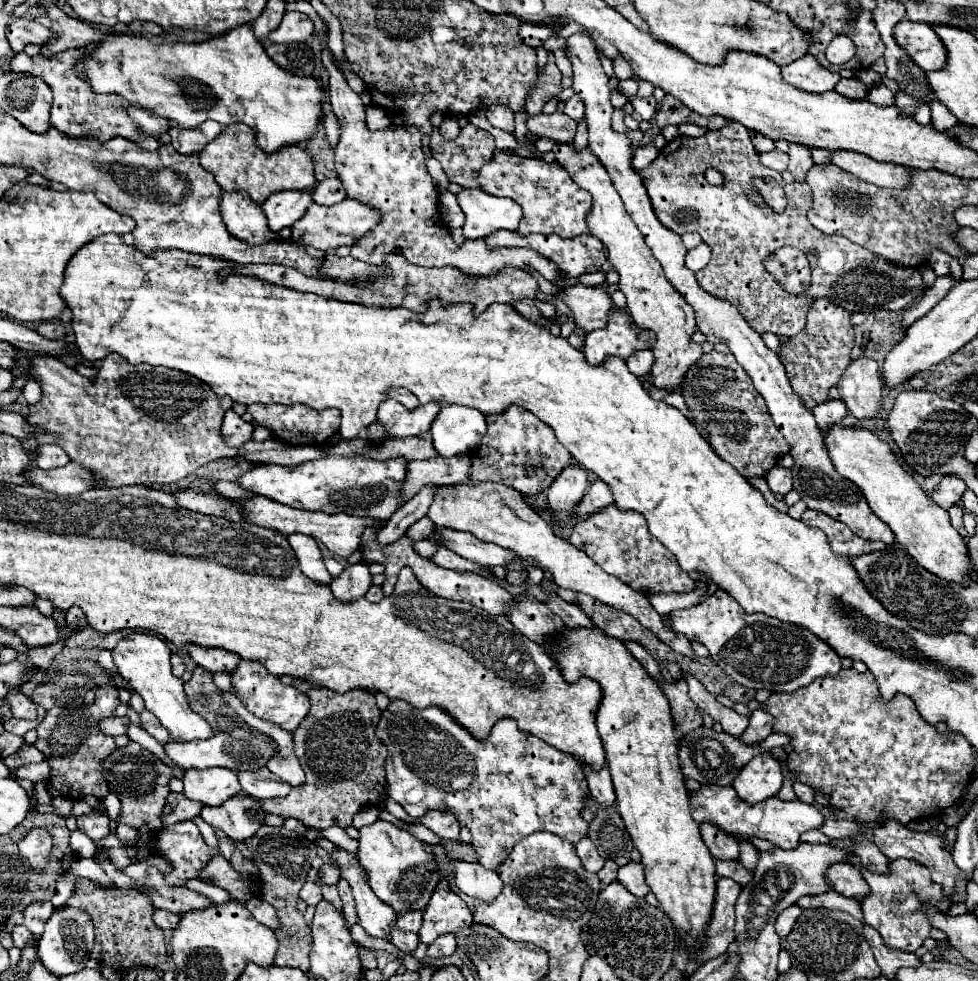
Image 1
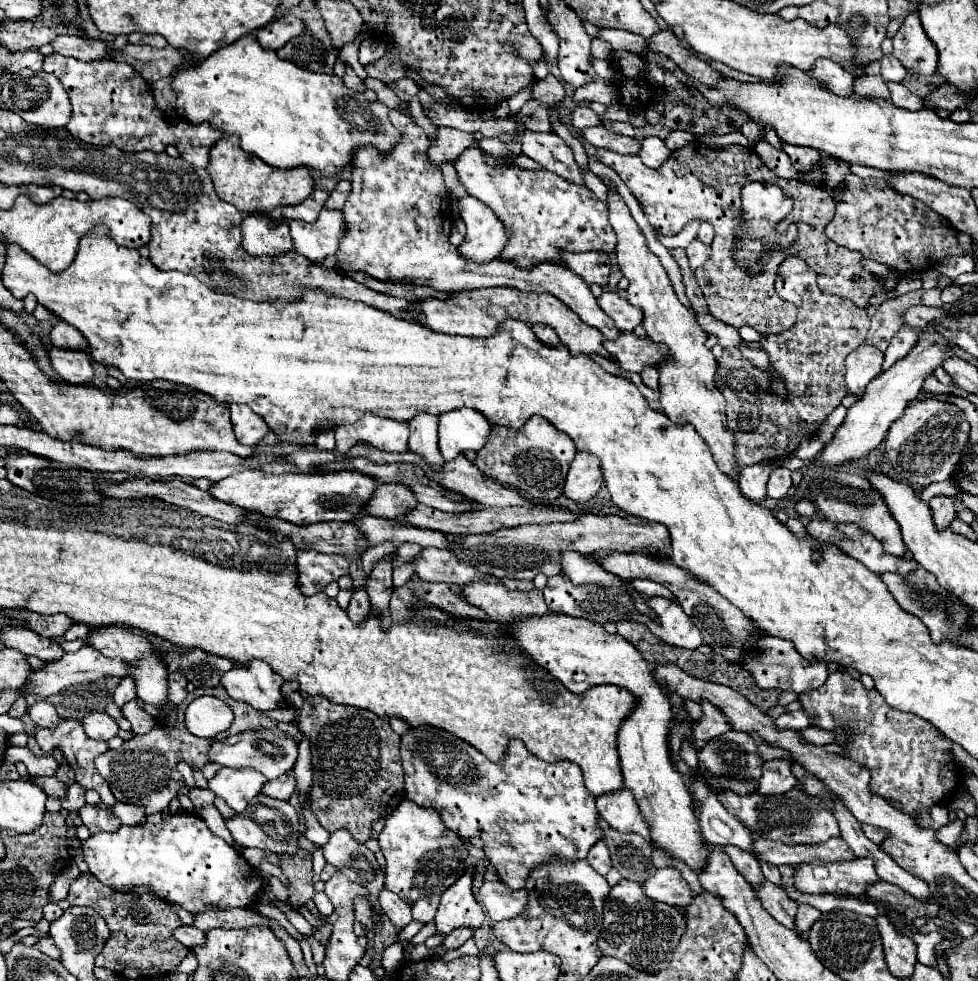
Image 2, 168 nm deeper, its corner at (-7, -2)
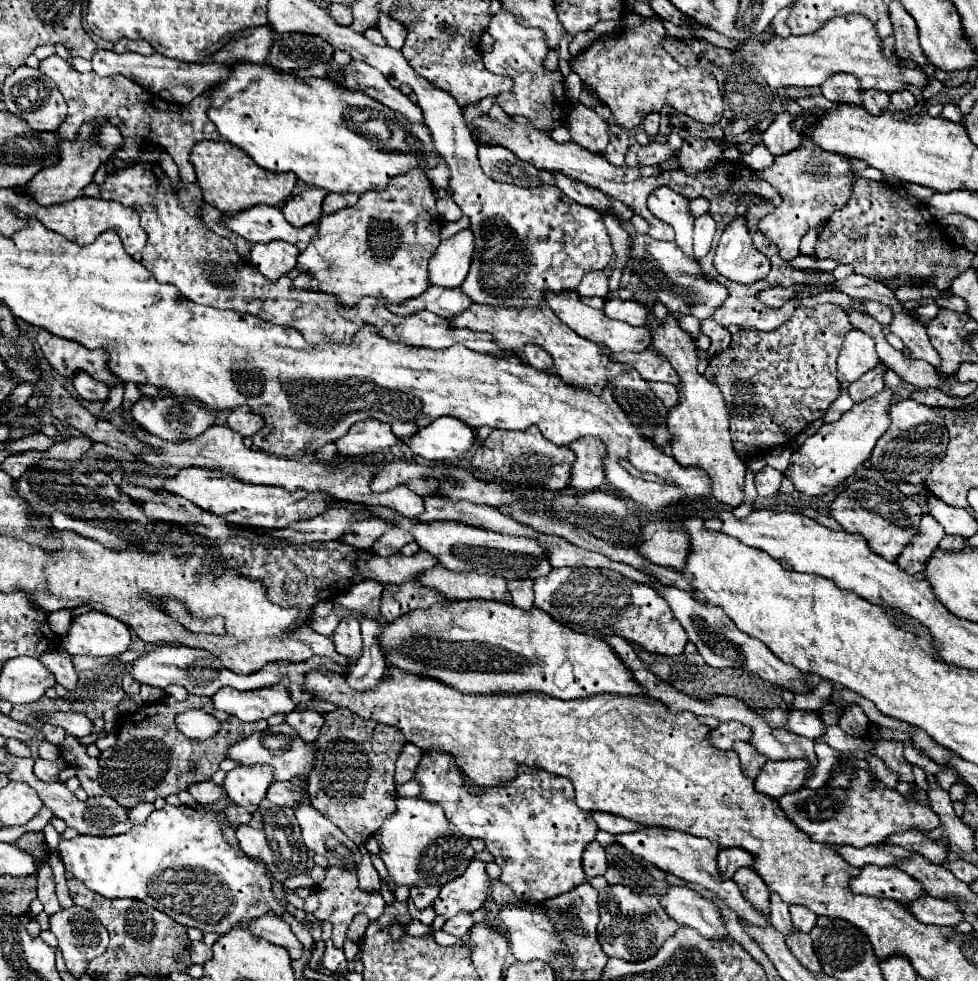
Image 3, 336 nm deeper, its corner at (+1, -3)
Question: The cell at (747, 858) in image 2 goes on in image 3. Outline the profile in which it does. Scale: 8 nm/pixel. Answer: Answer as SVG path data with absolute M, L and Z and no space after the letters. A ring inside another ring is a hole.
M739 868L735 872L733 880L739 886L739 890L743 892L743 896L747 896L747 900L751 900L751 904L755 904L755 908L759 908L759 912L771 914L769 888L753 868Z

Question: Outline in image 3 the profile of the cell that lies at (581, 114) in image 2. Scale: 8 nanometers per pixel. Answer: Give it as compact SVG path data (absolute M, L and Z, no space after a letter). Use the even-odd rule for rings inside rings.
M583 104L573 106L565 124L571 132L573 142L577 142L593 154L605 154L609 140L609 124L607 120L597 116L593 108L587 108Z

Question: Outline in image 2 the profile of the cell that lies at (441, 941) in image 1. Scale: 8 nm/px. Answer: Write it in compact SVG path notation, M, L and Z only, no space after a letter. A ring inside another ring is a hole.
M465 927L455 929L447 939L443 939L443 947L445 949L457 949L457 947L461 947L471 937L473 937L473 931L471 929L465 929Z

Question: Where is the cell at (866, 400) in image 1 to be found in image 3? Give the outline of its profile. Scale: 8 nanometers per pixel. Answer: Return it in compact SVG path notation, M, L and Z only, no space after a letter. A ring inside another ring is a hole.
M857 328L847 332L837 360L837 378L841 382L855 382L865 372L875 368L875 364L879 364L879 356L871 336Z

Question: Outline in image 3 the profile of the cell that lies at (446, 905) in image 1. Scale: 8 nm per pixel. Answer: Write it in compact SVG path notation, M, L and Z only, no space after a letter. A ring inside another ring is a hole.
M473 860L469 868L455 880L447 882L433 902L437 914L451 918L459 912L475 912L489 896L491 880L485 872L485 862Z

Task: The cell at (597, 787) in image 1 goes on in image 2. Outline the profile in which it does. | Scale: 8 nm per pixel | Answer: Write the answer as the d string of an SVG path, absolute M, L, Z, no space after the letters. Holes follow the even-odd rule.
M619 789L611 791L609 795L599 795L597 797L597 809L599 815L617 831L633 831L639 833L649 841L649 831L647 823L643 821L643 815L639 813L639 807L633 799L633 793L629 789Z

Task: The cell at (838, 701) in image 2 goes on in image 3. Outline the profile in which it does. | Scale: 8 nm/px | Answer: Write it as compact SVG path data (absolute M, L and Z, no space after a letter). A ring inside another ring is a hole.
M879 740L875 744L875 756L879 756L891 770L899 772L899 780L913 784L911 764L903 758L903 744L901 742L885 742L885 740Z

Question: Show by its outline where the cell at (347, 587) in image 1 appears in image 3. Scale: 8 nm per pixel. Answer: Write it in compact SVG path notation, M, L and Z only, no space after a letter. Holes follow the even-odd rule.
M347 614L335 628L331 640L335 644L335 650L341 656L347 656L347 660L351 660L351 664L355 664L361 656L361 630L359 630L357 616Z

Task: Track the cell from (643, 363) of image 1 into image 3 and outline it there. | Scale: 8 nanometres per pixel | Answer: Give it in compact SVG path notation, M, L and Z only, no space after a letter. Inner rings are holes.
M651 382L651 390L663 400L667 408L675 408L675 404L679 404L679 394L675 386L665 384L665 382Z

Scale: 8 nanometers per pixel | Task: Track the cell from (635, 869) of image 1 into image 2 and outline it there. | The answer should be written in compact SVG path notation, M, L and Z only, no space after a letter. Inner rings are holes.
M655 869L655 873L641 885L643 893L653 901L663 901L667 905L689 905L693 901L693 893L689 885L683 881L677 869Z

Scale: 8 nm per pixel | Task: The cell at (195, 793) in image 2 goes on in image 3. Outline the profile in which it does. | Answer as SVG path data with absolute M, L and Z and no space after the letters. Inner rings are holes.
M201 782L201 784L189 786L189 794L191 794L199 804L215 804L217 800L221 800L221 798L225 796L225 788L223 788L223 784Z

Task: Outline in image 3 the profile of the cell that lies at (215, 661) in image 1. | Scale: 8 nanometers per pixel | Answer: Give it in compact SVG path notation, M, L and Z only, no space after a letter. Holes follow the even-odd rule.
M273 686L263 690L239 692L235 688L221 688L213 696L213 704L217 710L229 712L243 722L267 720L273 714L289 714L297 708L297 704L289 698L285 686Z

